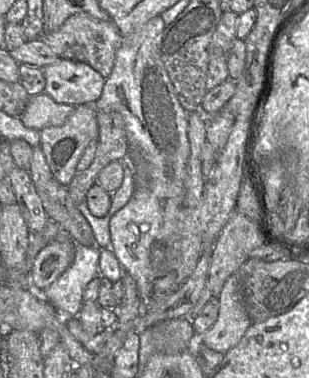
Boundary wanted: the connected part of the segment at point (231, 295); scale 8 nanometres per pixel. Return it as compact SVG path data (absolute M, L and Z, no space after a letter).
M237 272L227 278L219 294L219 302L216 322L204 333L197 334L196 341L225 354L240 342L252 323L243 301Z

